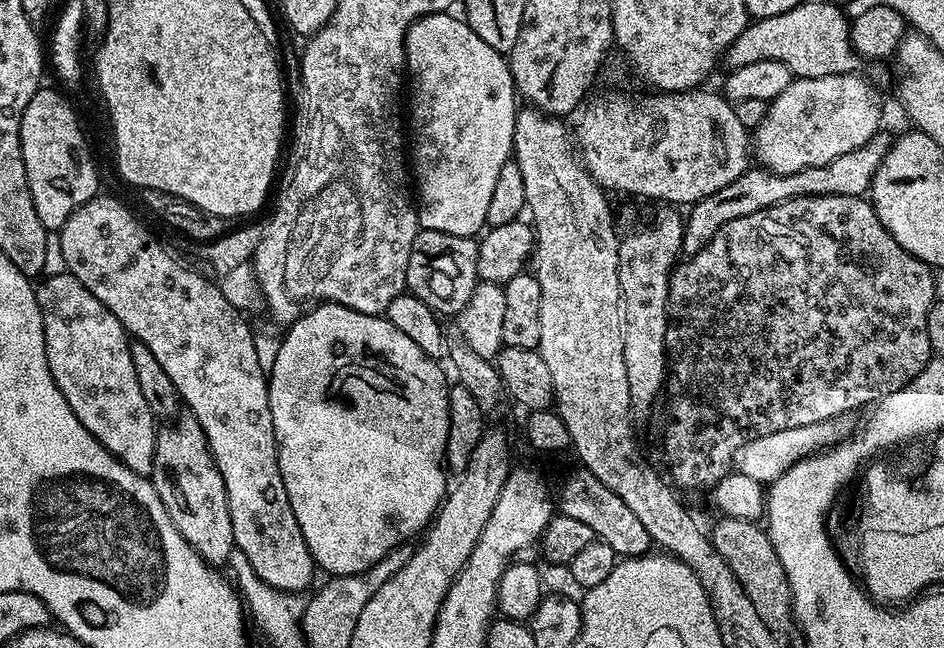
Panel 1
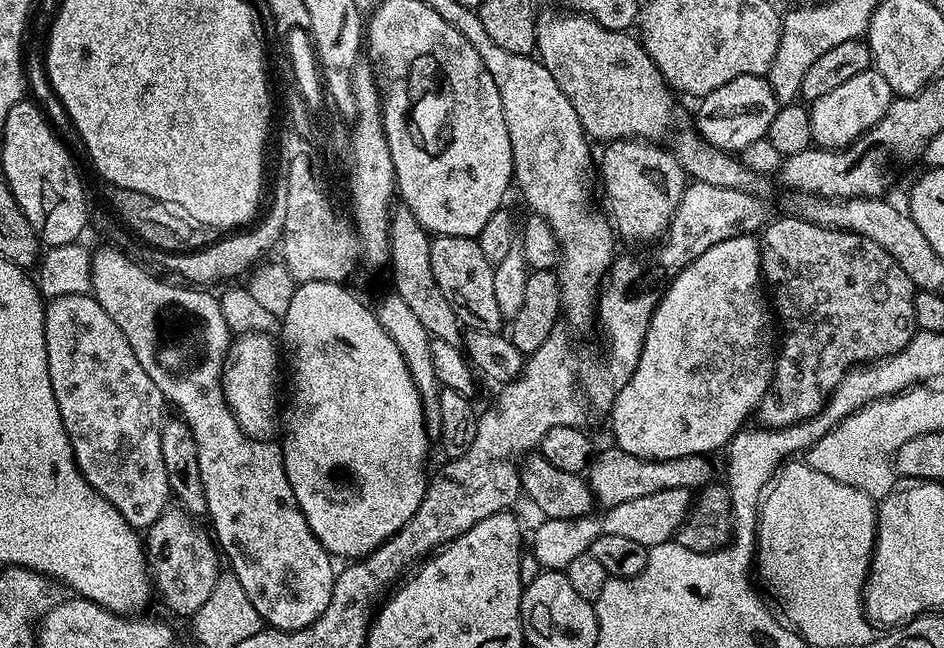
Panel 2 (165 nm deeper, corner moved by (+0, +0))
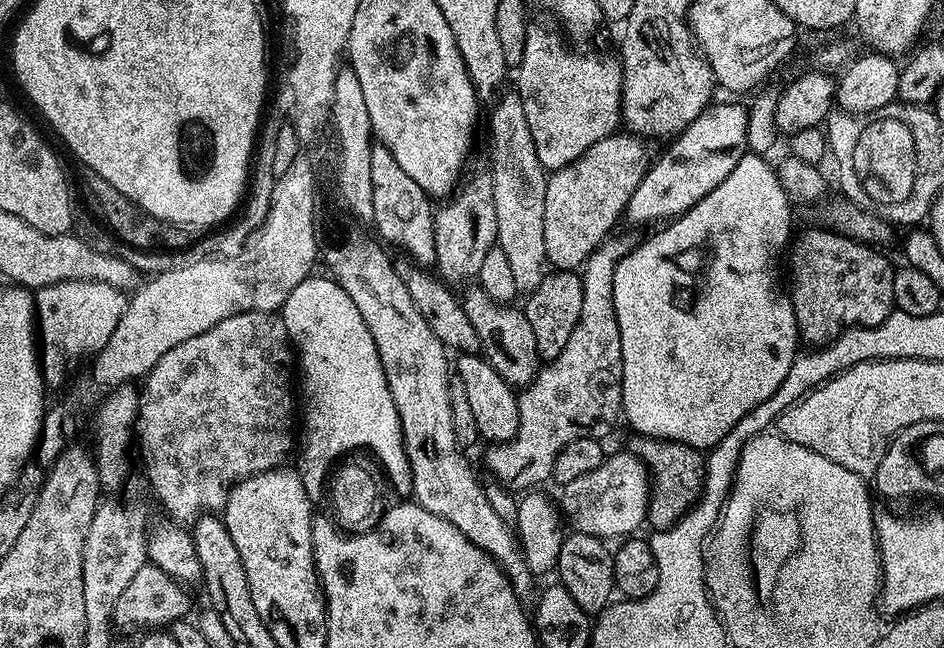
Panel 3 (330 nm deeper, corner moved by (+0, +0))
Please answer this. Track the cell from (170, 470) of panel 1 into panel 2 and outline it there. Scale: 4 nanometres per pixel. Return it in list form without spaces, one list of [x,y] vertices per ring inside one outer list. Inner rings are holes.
[[[169,506],[146,529],[146,555],[155,591],[170,611],[184,618],[191,617],[210,598],[210,590],[214,590],[214,582],[222,573],[221,553],[209,529],[200,523],[183,508]]]

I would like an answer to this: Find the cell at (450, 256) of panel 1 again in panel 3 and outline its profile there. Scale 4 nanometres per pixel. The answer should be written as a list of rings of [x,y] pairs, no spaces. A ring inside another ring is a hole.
[[[472,286],[465,296],[462,296],[464,313],[470,318],[470,326],[478,330],[478,338],[483,355],[498,370],[500,377],[511,384],[513,389],[520,390],[531,384],[542,361],[536,352],[534,330],[530,330],[530,322],[524,317],[519,307],[508,304],[498,304],[491,300],[478,286]]]

